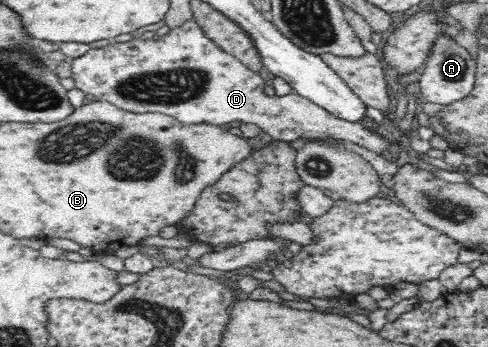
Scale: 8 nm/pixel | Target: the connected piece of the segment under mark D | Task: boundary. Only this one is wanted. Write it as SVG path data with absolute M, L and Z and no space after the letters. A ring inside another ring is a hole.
M194 20L169 30L158 40L133 38L128 42L110 41L107 46L90 49L85 55L69 59L75 87L84 94L93 95L97 101L106 101L119 109L131 113L164 113L176 117L187 124L211 124L223 126L226 123L253 123L261 127L274 140L282 142L297 139L329 140L341 139L357 143L376 154L380 153L388 142L375 132L369 132L359 122L347 121L319 107L308 97L293 91L287 95L270 97L265 94L265 80L258 72L251 71L235 56L223 51L211 41Z

